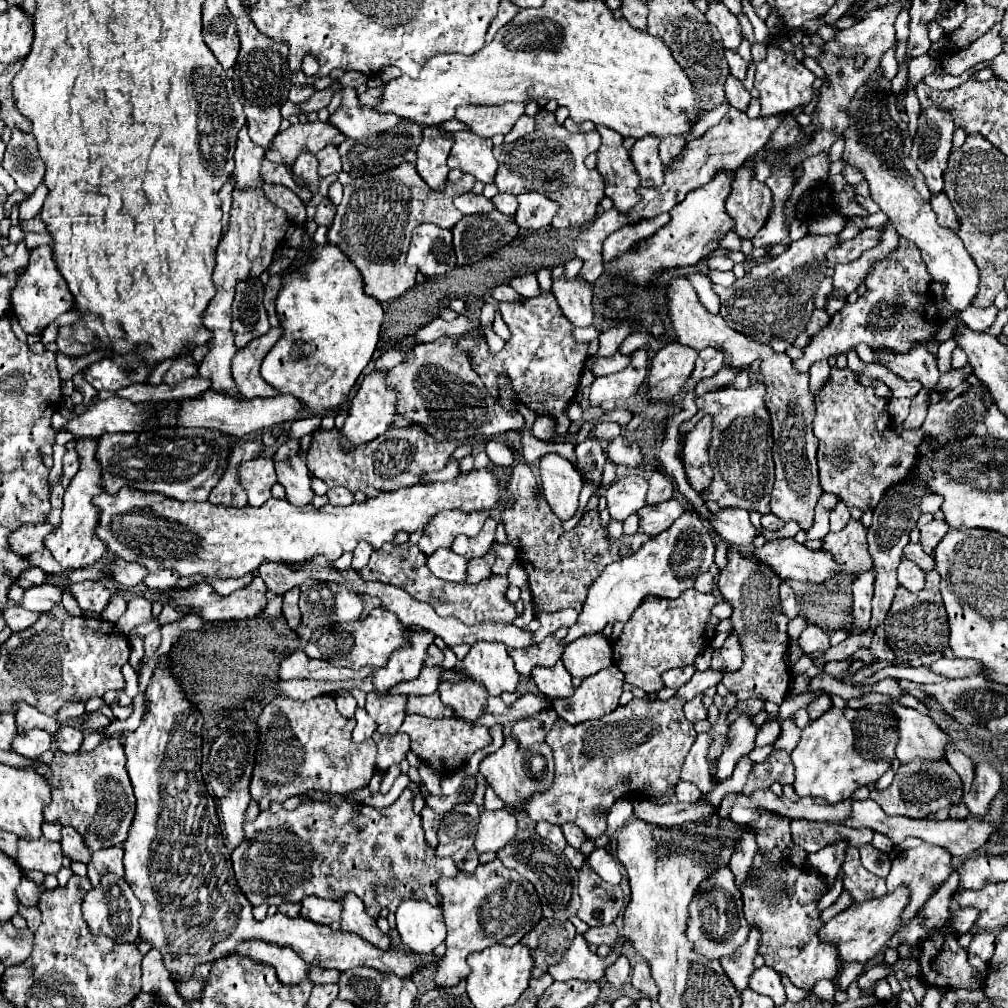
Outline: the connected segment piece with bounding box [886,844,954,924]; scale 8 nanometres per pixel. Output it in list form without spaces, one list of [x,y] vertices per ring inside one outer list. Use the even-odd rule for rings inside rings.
[[[922,844],[918,850],[908,850],[900,856],[896,856],[892,860],[892,870],[886,878],[886,884],[888,884],[888,890],[894,890],[898,886],[906,886],[910,890],[910,906],[906,906],[904,914],[902,914],[902,922],[908,924],[916,914],[918,910],[928,902],[928,898],[950,878],[950,874],[954,872],[952,868],[952,854],[942,848],[942,846],[934,846],[934,844]]]

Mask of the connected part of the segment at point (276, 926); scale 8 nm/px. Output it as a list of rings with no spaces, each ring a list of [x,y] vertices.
[[[162,656],[160,666],[156,668],[146,696],[150,700],[150,708],[142,718],[138,730],[126,734],[124,750],[128,756],[126,770],[132,780],[134,796],[136,796],[136,812],[124,842],[124,878],[132,888],[134,896],[142,904],[140,922],[140,938],[152,942],[154,948],[162,950],[164,966],[176,974],[180,980],[178,992],[184,1000],[198,1000],[202,992],[202,984],[194,980],[194,966],[204,962],[214,962],[222,956],[234,952],[238,942],[248,938],[262,938],[264,942],[274,942],[280,946],[290,946],[304,962],[320,968],[330,968],[338,972],[346,972],[358,966],[374,968],[382,974],[396,974],[398,978],[412,978],[420,968],[428,968],[436,962],[434,954],[408,954],[396,948],[380,950],[360,938],[354,932],[332,930],[330,926],[318,926],[316,922],[306,922],[304,918],[286,918],[282,914],[268,916],[264,922],[254,920],[252,906],[236,884],[230,854],[226,850],[220,822],[216,816],[214,798],[206,792],[200,760],[202,760],[202,716],[200,712],[184,698],[180,682],[168,670],[168,656]]]

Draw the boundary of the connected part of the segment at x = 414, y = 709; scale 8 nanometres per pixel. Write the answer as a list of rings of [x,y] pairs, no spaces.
[[[428,694],[428,696],[408,696],[408,714],[420,714],[428,718],[450,718],[454,712],[440,702],[440,694]]]

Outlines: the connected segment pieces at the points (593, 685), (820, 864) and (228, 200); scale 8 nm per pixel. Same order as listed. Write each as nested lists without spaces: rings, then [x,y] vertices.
[[[612,664],[610,668],[600,670],[590,678],[584,678],[582,684],[576,688],[576,694],[564,700],[564,706],[562,698],[554,700],[554,710],[572,726],[582,724],[586,720],[602,718],[618,706],[622,684],[622,674]]]
[[[838,840],[838,842],[832,842],[832,844],[828,844],[826,848],[814,852],[814,854],[808,854],[808,862],[826,876],[826,882],[830,886],[832,886],[842,862],[844,862],[846,848],[848,848],[848,842]]]
[[[229,178],[228,181],[222,186],[219,191],[219,197],[221,199],[221,209],[223,211],[222,217],[222,234],[226,232],[226,228],[228,228],[228,212],[230,212],[232,207],[232,190],[234,189],[234,181]]]

